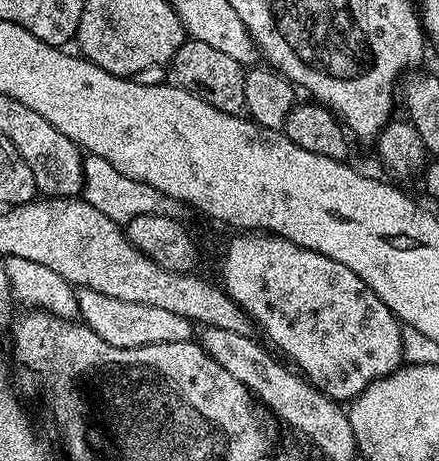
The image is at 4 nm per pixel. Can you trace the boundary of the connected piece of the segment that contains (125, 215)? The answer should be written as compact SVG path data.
M89 155L84 158L82 196L85 201L120 225L125 225L143 214L157 214L184 223L189 221L190 215L193 215L191 205L184 200L173 199L160 189L149 187L139 180L129 179L100 156Z

